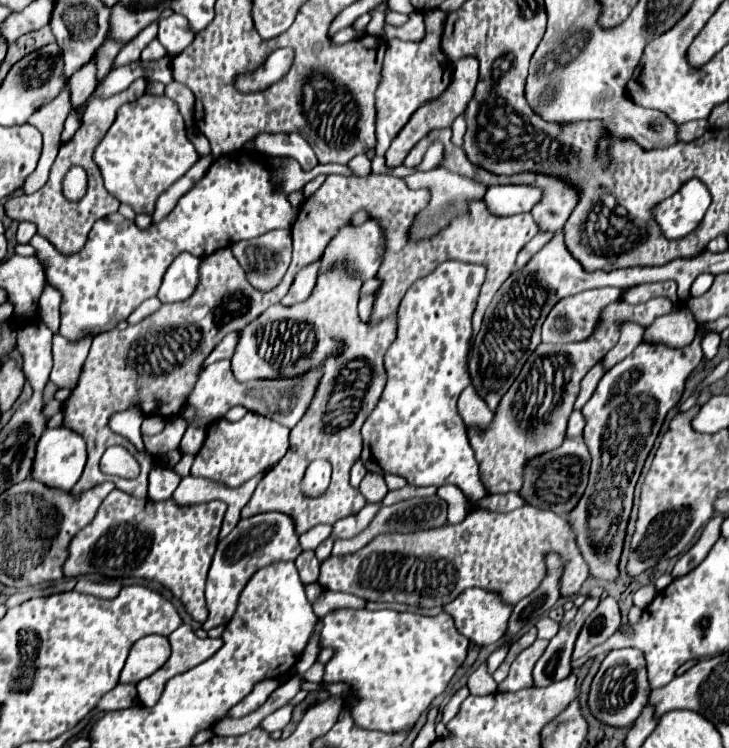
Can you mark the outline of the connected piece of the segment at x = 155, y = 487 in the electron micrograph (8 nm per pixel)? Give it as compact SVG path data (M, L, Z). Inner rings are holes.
M154 464L148 474L148 496L152 500L166 500L174 494L174 490L180 484L180 476L172 468L164 468L160 464Z

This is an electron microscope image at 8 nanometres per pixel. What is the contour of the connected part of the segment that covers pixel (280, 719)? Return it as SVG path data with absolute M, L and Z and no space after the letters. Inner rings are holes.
M301 690L294 699L290 700L286 706L282 706L276 714L270 714L262 724L260 728L264 728L266 732L274 732L276 730L282 730L288 722L290 722L290 714L292 714L294 707L303 701L307 696L307 691Z

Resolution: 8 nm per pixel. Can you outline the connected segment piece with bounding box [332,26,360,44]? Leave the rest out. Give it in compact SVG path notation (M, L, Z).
M348 26L348 28L342 28L340 32L336 32L332 40L342 44L342 42L352 42L352 40L358 40L358 38L360 38L360 32L354 32L354 30L352 30L352 26Z

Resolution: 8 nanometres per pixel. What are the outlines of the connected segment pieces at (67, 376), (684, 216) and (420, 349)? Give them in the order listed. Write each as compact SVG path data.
M54 334L54 368L50 380L56 382L58 388L76 388L90 344L92 340L84 340L84 344L68 344L60 334Z
M692 178L686 184L682 184L682 188L672 198L656 206L654 218L670 240L684 238L700 224L704 212L708 210L708 204L710 192L700 180Z
M448 260L440 264L432 274L416 280L416 284L406 292L398 308L398 338L392 342L384 358L388 384L378 406L362 426L362 462L370 472L398 474L412 486L454 484L464 492L470 504L476 504L478 500L488 496L488 490L480 480L478 462L474 458L474 450L468 444L466 426L456 410L456 400L470 384L468 354L472 340L472 312L476 308L476 298L484 276L484 264Z

